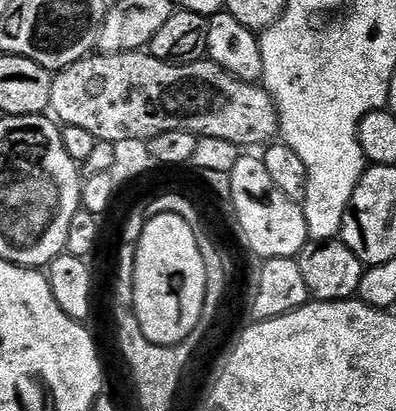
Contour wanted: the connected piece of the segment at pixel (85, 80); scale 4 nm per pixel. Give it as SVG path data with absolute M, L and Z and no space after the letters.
M127 51L113 55L88 53L51 76L47 110L60 125L85 130L104 145L128 143L131 139L147 141L158 133L185 131L201 139L221 139L238 148L247 149L256 146L259 148L277 134L278 116L272 99L263 86L236 79L211 61L192 62L196 61L155 59L144 51Z

